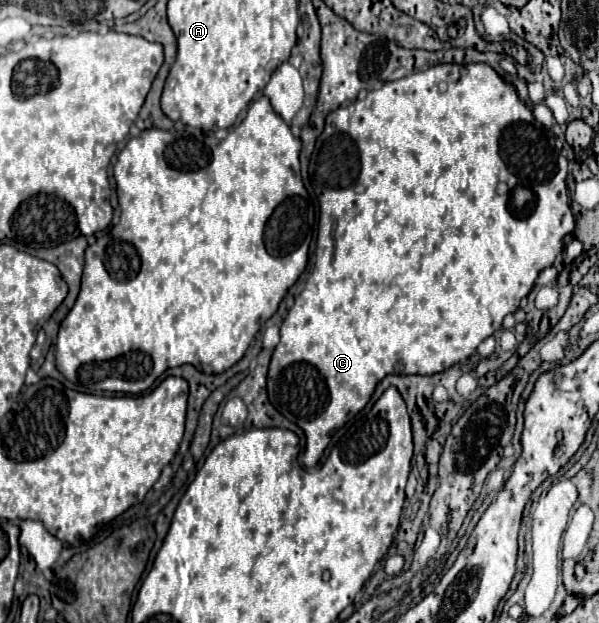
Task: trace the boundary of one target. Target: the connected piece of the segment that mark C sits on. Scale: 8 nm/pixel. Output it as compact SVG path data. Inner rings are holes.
M439 64L439 66L433 66L429 70L423 70L423 72L413 72L401 80L395 80L395 82L387 82L383 88L379 90L373 90L367 94L365 100L355 100L347 106L341 106L337 110L333 110L329 116L327 116L327 124L325 124L325 130L323 134L319 136L317 144L315 144L315 152L311 156L311 184L313 184L313 190L319 198L319 236L321 236L321 244L319 244L319 236L317 236L317 250L315 250L315 270L311 274L311 278L307 280L303 292L297 296L293 308L289 310L287 318L283 320L281 324L281 342L277 344L277 352L273 352L273 358L271 358L271 366L269 366L269 378L267 378L267 392L269 392L269 400L271 404L291 422L295 422L307 436L307 444L305 444L305 454L303 454L303 464L313 468L317 466L317 462L321 460L327 444L331 442L331 432L335 428L341 428L345 422L349 422L351 416L355 416L357 412L361 412L365 408L365 404L369 402L371 394L375 392L375 386L379 380L383 380L387 374L437 374L437 372L443 372L447 368L451 368L453 364L469 358L477 346L493 336L495 332L501 330L501 322L507 314L513 314L521 300L527 298L527 294L531 292L537 276L541 270L553 266L553 260L561 254L563 250L563 238L567 234L573 232L575 228L575 220L573 220L573 214L571 214L571 208L569 208L569 190L567 190L567 164L559 164L559 156L555 152L555 148L551 146L549 142L549 136L547 136L547 130L537 124L537 120L533 118L531 110L519 100L517 96L517 90L513 84L505 82L491 66L487 64L467 64L467 66L457 66L457 64ZM503 182L507 184L509 192L505 196L499 196L497 194L497 184Z

